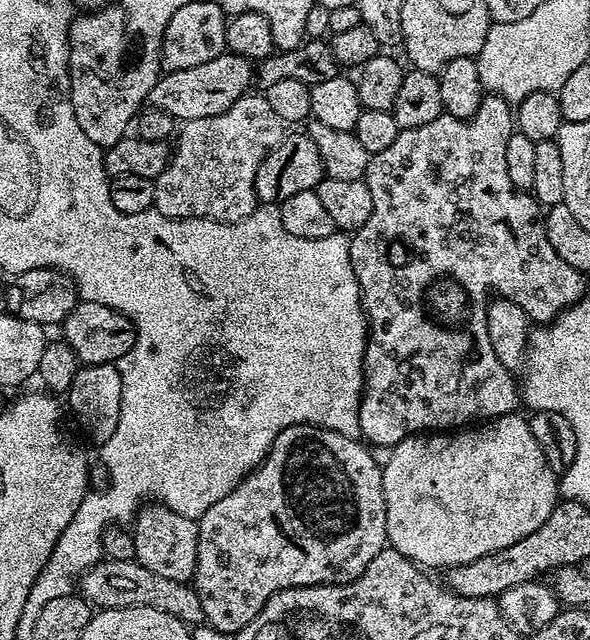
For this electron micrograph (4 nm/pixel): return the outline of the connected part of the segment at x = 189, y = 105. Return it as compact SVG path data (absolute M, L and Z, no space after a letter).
M224 53L205 61L205 65L193 65L193 69L177 69L160 74L159 80L147 94L150 106L169 113L176 121L213 117L229 109L235 102L248 94L253 83L252 60Z

